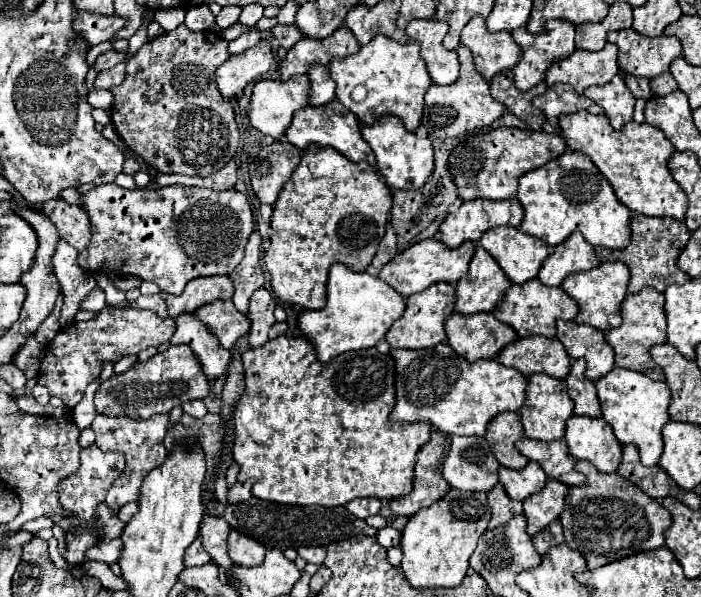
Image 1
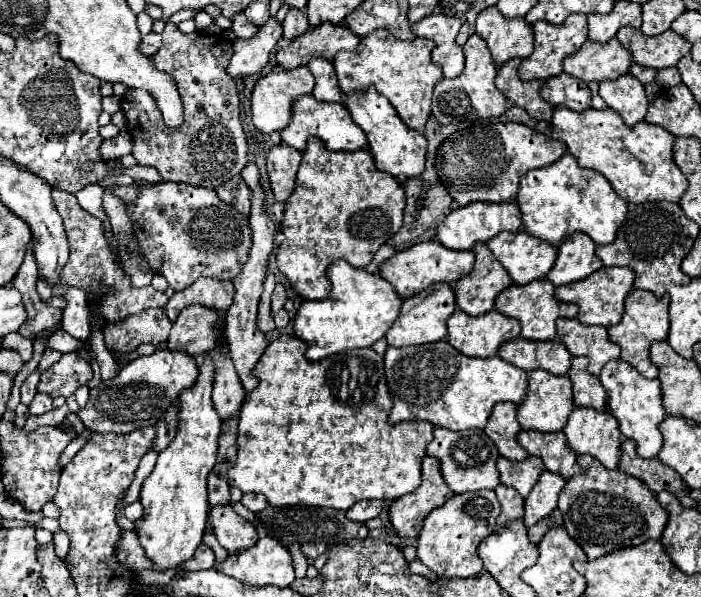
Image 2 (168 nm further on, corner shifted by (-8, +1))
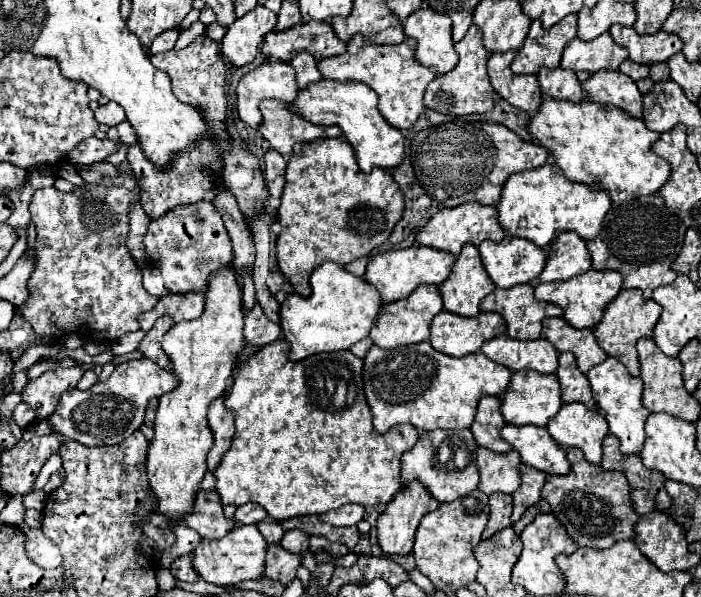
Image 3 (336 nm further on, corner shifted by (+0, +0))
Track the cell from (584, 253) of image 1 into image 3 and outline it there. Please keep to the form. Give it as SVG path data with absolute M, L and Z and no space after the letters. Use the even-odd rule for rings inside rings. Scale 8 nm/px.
M563 232L549 246L547 264L539 276L541 282L569 280L591 268L591 254L585 240L575 232Z

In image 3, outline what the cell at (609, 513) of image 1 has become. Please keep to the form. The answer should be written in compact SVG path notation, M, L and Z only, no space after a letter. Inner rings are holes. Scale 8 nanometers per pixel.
M567 448L571 472L563 476L549 476L541 488L541 496L551 504L553 514L571 532L579 546L609 548L619 540L629 540L635 532L635 510L631 510L629 486L623 474L607 472L585 460L579 448Z

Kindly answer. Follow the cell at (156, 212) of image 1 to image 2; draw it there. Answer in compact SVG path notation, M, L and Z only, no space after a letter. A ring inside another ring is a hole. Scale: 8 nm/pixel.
M157 183L141 185L135 201L123 201L139 253L151 271L163 275L173 291L193 285L199 277L233 279L245 265L251 251L249 217L233 205L223 203L215 189Z

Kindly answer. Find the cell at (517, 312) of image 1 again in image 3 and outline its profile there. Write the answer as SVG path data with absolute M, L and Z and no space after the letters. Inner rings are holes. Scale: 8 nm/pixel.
M531 284L515 288L495 288L481 300L483 312L499 312L505 318L507 334L517 340L537 340L541 336L541 322L547 316L563 316L563 308L551 302L539 302L533 296Z

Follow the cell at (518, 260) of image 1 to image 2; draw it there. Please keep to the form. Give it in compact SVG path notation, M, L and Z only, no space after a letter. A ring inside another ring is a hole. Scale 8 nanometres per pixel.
M503 231L489 239L487 247L501 261L517 285L545 277L557 259L557 249L551 243L537 239L525 231Z

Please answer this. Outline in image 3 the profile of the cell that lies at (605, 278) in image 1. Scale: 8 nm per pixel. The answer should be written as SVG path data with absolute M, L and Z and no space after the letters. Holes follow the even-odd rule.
M587 270L575 278L569 280L557 280L557 282L547 282L547 284L537 284L535 286L535 298L545 300L551 304L557 304L563 308L563 318L573 326L573 328L593 328L601 318L605 306L619 294L621 290L621 274L615 270Z

